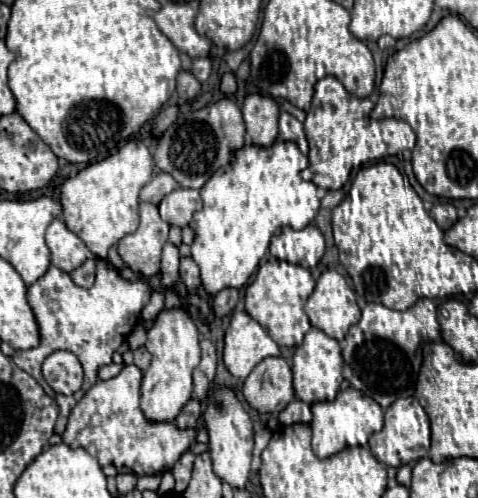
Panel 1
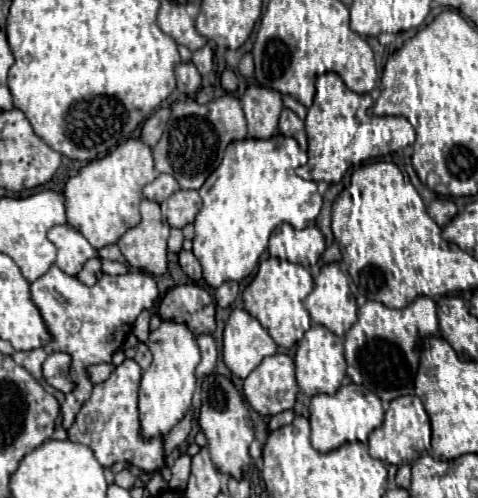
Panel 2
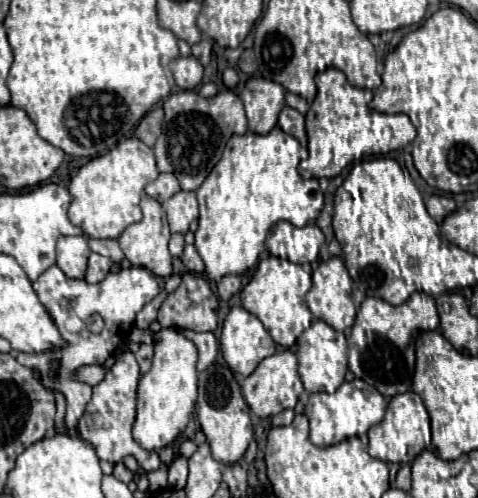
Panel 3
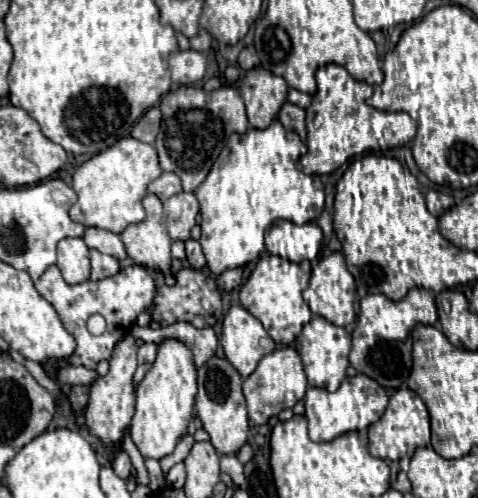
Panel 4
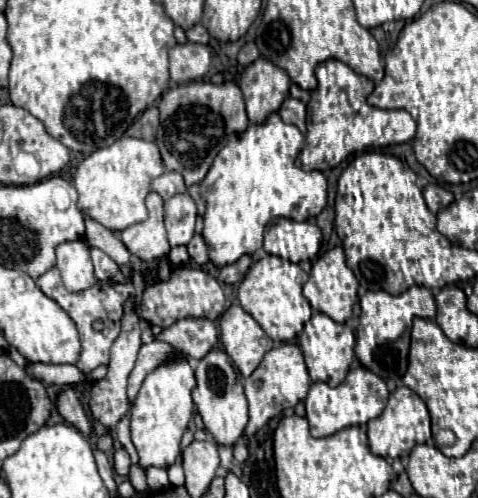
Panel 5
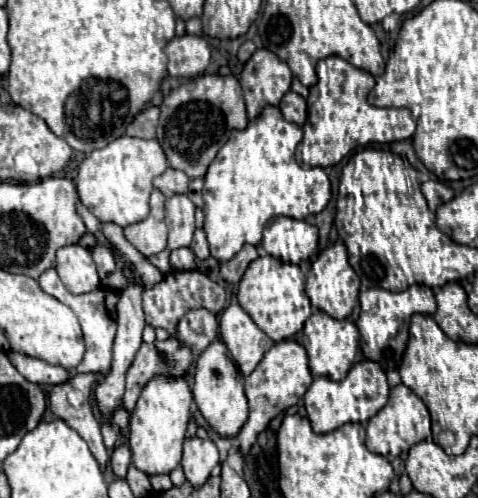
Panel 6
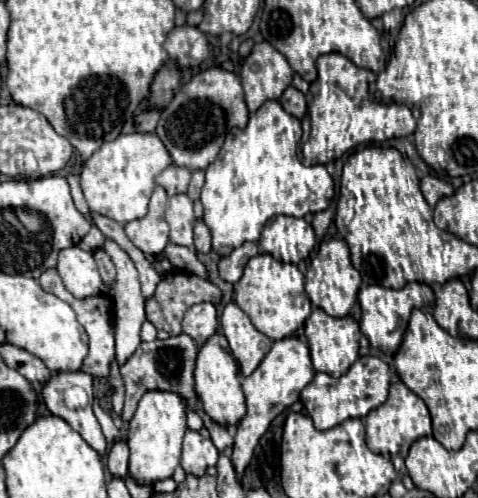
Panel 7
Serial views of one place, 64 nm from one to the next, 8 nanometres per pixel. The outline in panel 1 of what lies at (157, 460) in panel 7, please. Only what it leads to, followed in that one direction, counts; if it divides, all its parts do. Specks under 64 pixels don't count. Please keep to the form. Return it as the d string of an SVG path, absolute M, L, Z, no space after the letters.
M160 312L156 324L148 330L146 348L152 354L150 368L144 372L140 388L140 408L148 422L174 422L180 410L192 398L192 370L200 362L198 328L184 312Z

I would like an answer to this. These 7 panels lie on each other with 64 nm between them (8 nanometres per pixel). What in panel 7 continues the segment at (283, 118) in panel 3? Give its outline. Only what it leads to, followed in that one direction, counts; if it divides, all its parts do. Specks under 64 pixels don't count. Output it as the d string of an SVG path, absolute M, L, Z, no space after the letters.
M288 86L288 88L284 90L284 94L280 96L278 102L282 104L282 108L284 108L288 114L292 114L292 116L296 116L296 118L302 118L302 116L306 114L304 94L302 94L300 90L296 90L294 86Z

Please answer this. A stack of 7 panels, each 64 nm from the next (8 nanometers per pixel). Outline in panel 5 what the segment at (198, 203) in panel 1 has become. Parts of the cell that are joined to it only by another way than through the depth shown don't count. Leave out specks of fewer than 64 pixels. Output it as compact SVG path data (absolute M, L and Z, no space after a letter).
M176 194L164 202L164 224L168 242L174 246L186 246L194 236L196 204L190 194Z

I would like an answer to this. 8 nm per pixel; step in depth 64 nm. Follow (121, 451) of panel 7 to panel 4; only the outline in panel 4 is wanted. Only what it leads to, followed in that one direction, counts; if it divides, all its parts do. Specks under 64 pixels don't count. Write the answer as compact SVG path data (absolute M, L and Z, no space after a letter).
M120 450L120 452L116 454L116 458L114 458L114 462L112 462L112 468L114 468L114 472L116 472L122 480L126 480L126 478L130 476L132 464L130 464L130 458L128 458L128 454L126 454L124 450Z

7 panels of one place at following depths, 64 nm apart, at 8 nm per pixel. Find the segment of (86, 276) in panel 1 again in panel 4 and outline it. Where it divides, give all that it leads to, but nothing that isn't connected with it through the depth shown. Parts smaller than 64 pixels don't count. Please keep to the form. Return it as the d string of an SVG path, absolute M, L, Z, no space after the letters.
M90 250L90 260L92 260L90 280L102 280L102 278L108 278L108 276L114 276L120 272L118 260L112 256L106 256L98 250Z

